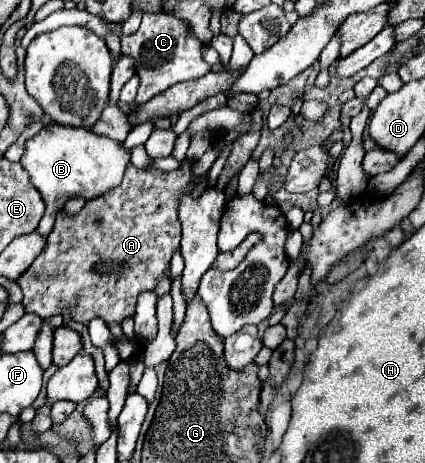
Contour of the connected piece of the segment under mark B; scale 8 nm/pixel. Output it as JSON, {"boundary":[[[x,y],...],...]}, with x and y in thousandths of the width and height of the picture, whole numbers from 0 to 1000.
{"boundary":[[[118,268],[118,276],[104,272],[80,298],[61,307],[61,328],[52,337],[56,367],[71,376],[75,397],[108,436],[108,458],[89,484],[89,501],[113,505],[122,497],[132,462],[165,428],[188,423],[221,432],[282,402],[301,354],[306,324],[296,324],[278,302],[231,294],[202,276],[165,276],[136,268]]]}

